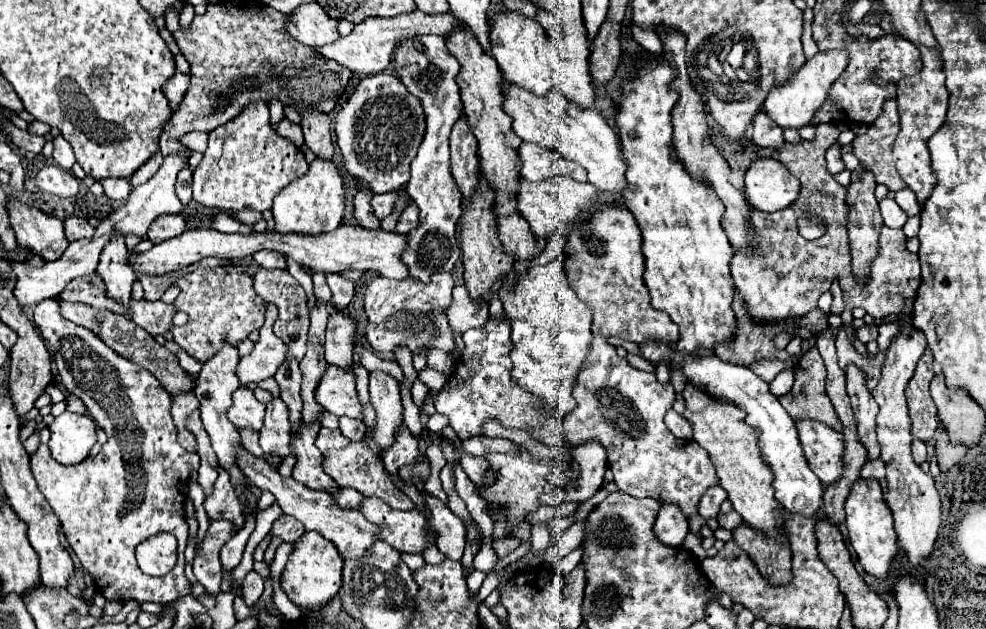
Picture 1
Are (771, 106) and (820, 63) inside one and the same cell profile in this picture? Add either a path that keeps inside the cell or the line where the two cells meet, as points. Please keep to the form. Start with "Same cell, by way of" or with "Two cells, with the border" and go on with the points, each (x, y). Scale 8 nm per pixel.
Same cell, by way of (797, 89)

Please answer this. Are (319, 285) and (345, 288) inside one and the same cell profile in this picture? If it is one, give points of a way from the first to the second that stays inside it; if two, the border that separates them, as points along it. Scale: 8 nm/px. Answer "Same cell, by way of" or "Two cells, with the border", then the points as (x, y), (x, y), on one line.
Two cells, with the border (325, 273), (327, 284), (329, 285), (329, 288), (332, 292), (332, 300), (330, 301), (330, 306)

